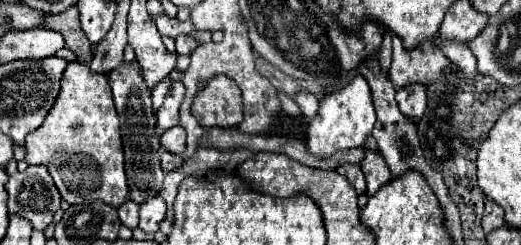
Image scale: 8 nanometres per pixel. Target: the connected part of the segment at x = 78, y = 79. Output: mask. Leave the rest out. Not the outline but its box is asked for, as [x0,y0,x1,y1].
[25,61,129,207]

